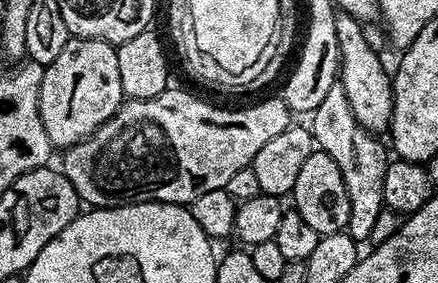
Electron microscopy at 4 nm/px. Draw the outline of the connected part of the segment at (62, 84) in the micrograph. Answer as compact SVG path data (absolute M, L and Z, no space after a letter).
M72 37L58 59L44 66L40 88L40 118L46 135L57 150L69 149L89 137L99 125L106 123L124 104L122 75L118 75L116 46L109 41L89 37Z

